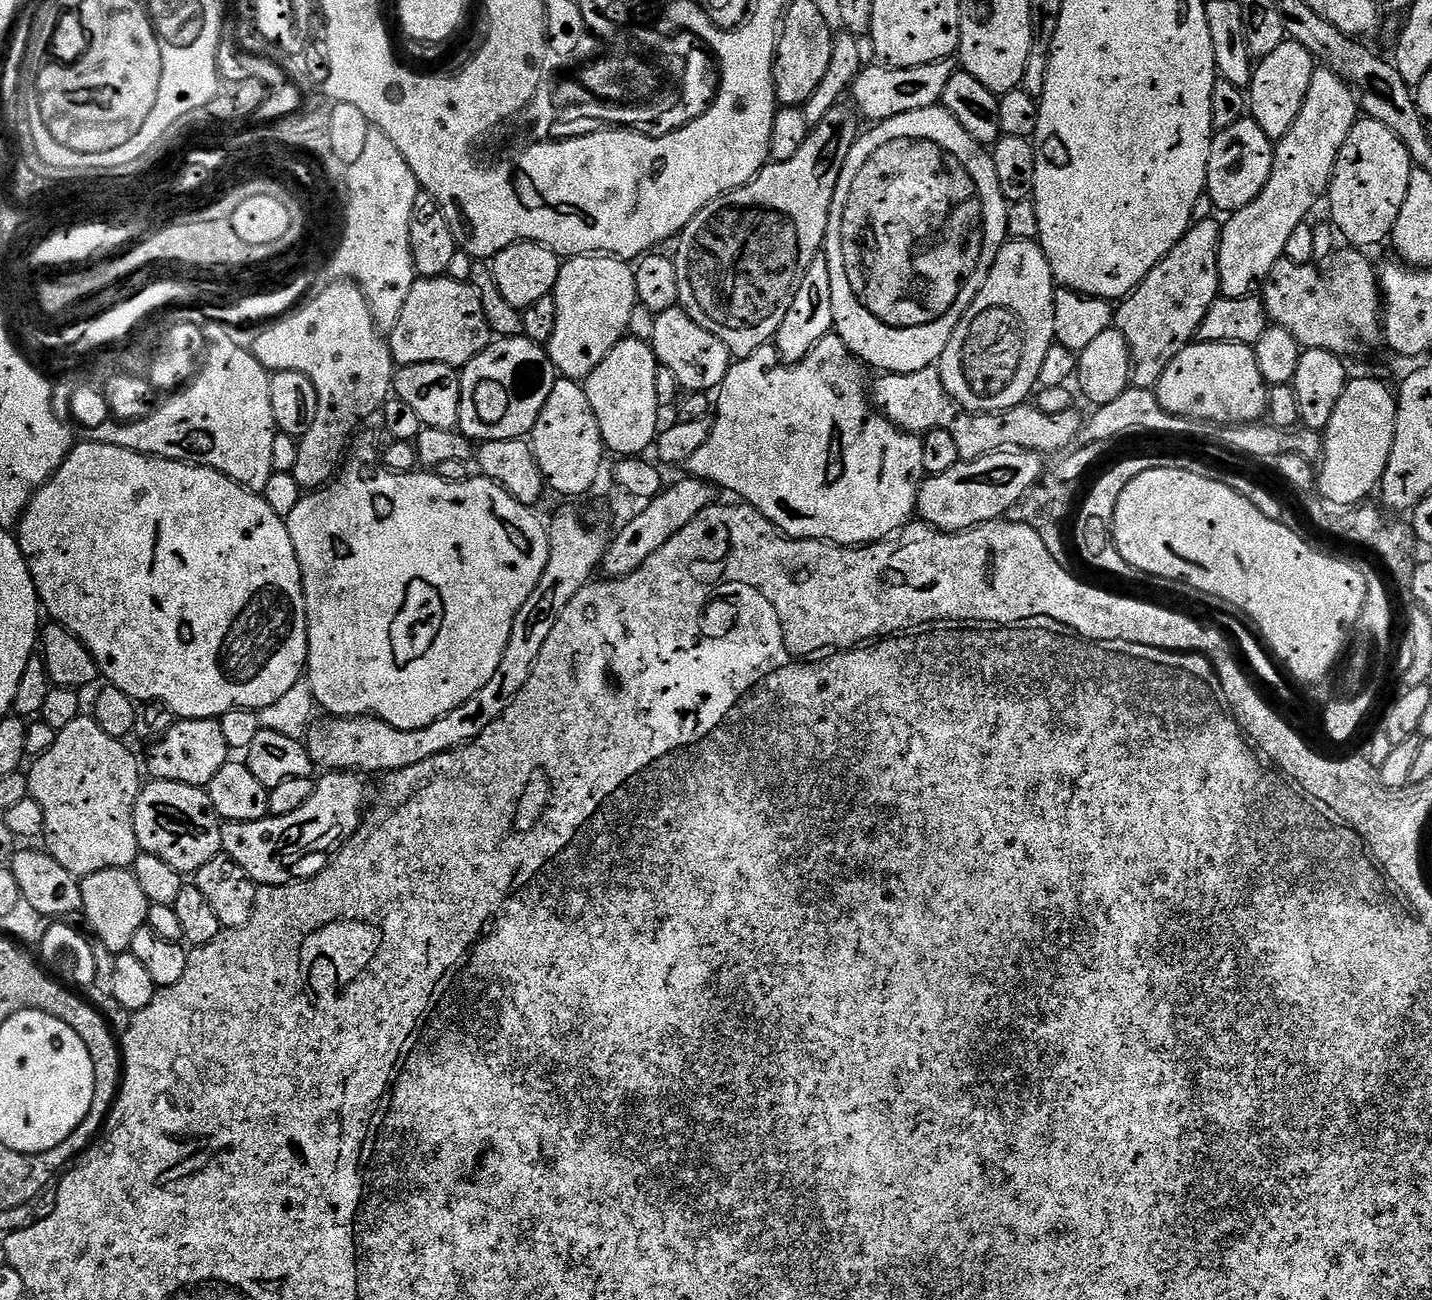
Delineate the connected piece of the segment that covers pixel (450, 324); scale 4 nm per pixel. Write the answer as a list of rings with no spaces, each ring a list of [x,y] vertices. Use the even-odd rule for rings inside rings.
[[[447,274],[443,276],[425,276],[418,278],[414,282],[414,286],[410,286],[410,294],[406,298],[406,306],[402,306],[402,314],[398,318],[398,322],[390,329],[390,335],[387,337],[388,349],[392,352],[392,359],[400,366],[414,366],[415,364],[425,364],[426,362],[434,362],[435,364],[445,364],[451,368],[460,370],[464,365],[476,357],[479,352],[486,350],[492,343],[494,337],[490,326],[486,322],[486,310],[482,310],[482,298],[478,298],[478,290],[469,281],[455,280]]]

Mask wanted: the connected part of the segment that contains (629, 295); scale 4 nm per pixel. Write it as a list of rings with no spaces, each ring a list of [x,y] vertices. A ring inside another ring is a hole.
[[[603,254],[574,256],[561,263],[554,293],[558,306],[558,318],[554,326],[554,334],[546,346],[548,357],[561,377],[581,382],[587,380],[588,375],[598,366],[598,362],[602,362],[602,358],[606,358],[606,354],[614,350],[617,342],[629,335],[630,314],[638,303],[634,286],[635,277],[633,265],[615,256]]]

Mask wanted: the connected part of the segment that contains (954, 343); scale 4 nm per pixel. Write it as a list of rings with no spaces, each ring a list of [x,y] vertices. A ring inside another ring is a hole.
[[[1009,239],[1000,247],[1000,253],[998,254],[998,258],[994,258],[994,266],[990,270],[986,282],[982,282],[982,290],[978,290],[974,302],[970,302],[966,314],[962,314],[962,318],[958,322],[958,326],[946,346],[946,350],[941,354],[938,361],[942,386],[950,394],[950,398],[955,404],[963,409],[963,411],[1001,412],[1007,408],[1013,408],[1014,406],[1025,403],[1033,395],[1034,389],[1037,387],[1036,379],[1038,378],[1038,370],[1042,370],[1042,362],[1046,359],[1046,350],[1050,350],[1050,346],[1056,339],[1056,335],[1054,334],[1054,298],[1056,297],[1056,290],[1057,285],[1052,278],[1050,262],[1036,240]]]

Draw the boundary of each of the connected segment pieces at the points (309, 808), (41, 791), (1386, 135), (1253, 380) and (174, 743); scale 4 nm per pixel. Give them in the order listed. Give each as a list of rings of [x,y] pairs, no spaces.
[[[329,771],[321,776],[324,777],[316,780],[315,794],[306,806],[298,806],[294,814],[269,814],[258,822],[227,822],[221,827],[223,855],[234,858],[256,885],[289,883],[288,868],[294,867],[303,856],[324,852],[327,848],[335,849],[361,831],[364,799],[368,796],[360,781],[363,779],[354,772]]]
[[[81,714],[74,722],[70,722],[70,726],[59,729],[56,734],[54,746],[50,746],[50,750],[46,754],[35,757],[31,761],[32,769],[27,769],[28,778],[28,794],[31,799],[38,802],[38,806],[42,806],[44,811],[44,834],[42,837],[43,847],[49,856],[62,866],[66,866],[66,870],[70,870],[76,877],[83,878],[90,874],[98,874],[98,870],[110,870],[111,868],[127,868],[131,869],[136,862],[136,857],[140,855],[140,843],[134,834],[134,806],[136,799],[140,796],[142,787],[142,779],[140,780],[140,772],[142,776],[142,764],[136,761],[136,756],[127,748],[128,745],[123,739],[116,739],[106,734],[98,722],[91,715]]]
[[[1371,118],[1357,119],[1338,154],[1326,193],[1326,204],[1328,200],[1329,206],[1332,207],[1331,223],[1343,239],[1345,236],[1352,243],[1349,245],[1353,249],[1369,250],[1368,248],[1382,243],[1383,240],[1385,243],[1391,237],[1394,222],[1398,222],[1398,213],[1402,210],[1402,202],[1406,202],[1406,190],[1410,187],[1413,167],[1408,147],[1396,137],[1394,130]]]
[[[1193,342],[1182,349],[1178,358],[1170,362],[1170,366],[1166,366],[1154,391],[1160,405],[1170,410],[1170,414],[1178,414],[1191,420],[1209,420],[1215,424],[1254,424],[1268,408],[1270,388],[1264,383],[1262,370],[1258,370],[1258,358],[1254,358],[1251,344]]]
[[[177,719],[166,730],[164,735],[155,741],[156,744],[148,752],[146,772],[152,780],[166,782],[182,782],[186,786],[207,789],[208,784],[222,770],[222,766],[230,759],[230,749],[226,737],[222,735],[219,719],[182,720]]]

